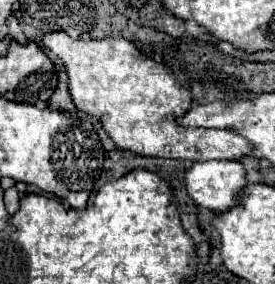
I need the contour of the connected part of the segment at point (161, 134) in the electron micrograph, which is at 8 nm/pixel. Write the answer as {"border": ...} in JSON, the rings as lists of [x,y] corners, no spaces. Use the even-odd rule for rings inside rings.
{"border":[[[46,33],[42,37],[42,45],[58,55],[62,61],[66,75],[68,75],[68,93],[72,97],[72,103],[78,111],[88,113],[92,117],[98,117],[102,123],[102,129],[110,135],[110,139],[116,143],[122,151],[132,151],[136,155],[148,155],[148,157],[168,157],[168,159],[188,159],[188,161],[206,161],[206,159],[234,159],[234,147],[238,145],[238,159],[248,155],[252,151],[252,145],[238,137],[234,131],[222,131],[214,133],[214,129],[194,129],[194,127],[178,127],[178,129],[166,129],[166,125],[174,125],[174,119],[180,117],[190,109],[192,95],[188,89],[184,89],[170,73],[168,67],[152,61],[150,57],[142,55],[130,41],[122,37],[114,39],[98,39],[98,41],[82,41],[72,39],[66,33]],[[174,137],[182,141],[180,145],[174,145]]]}

